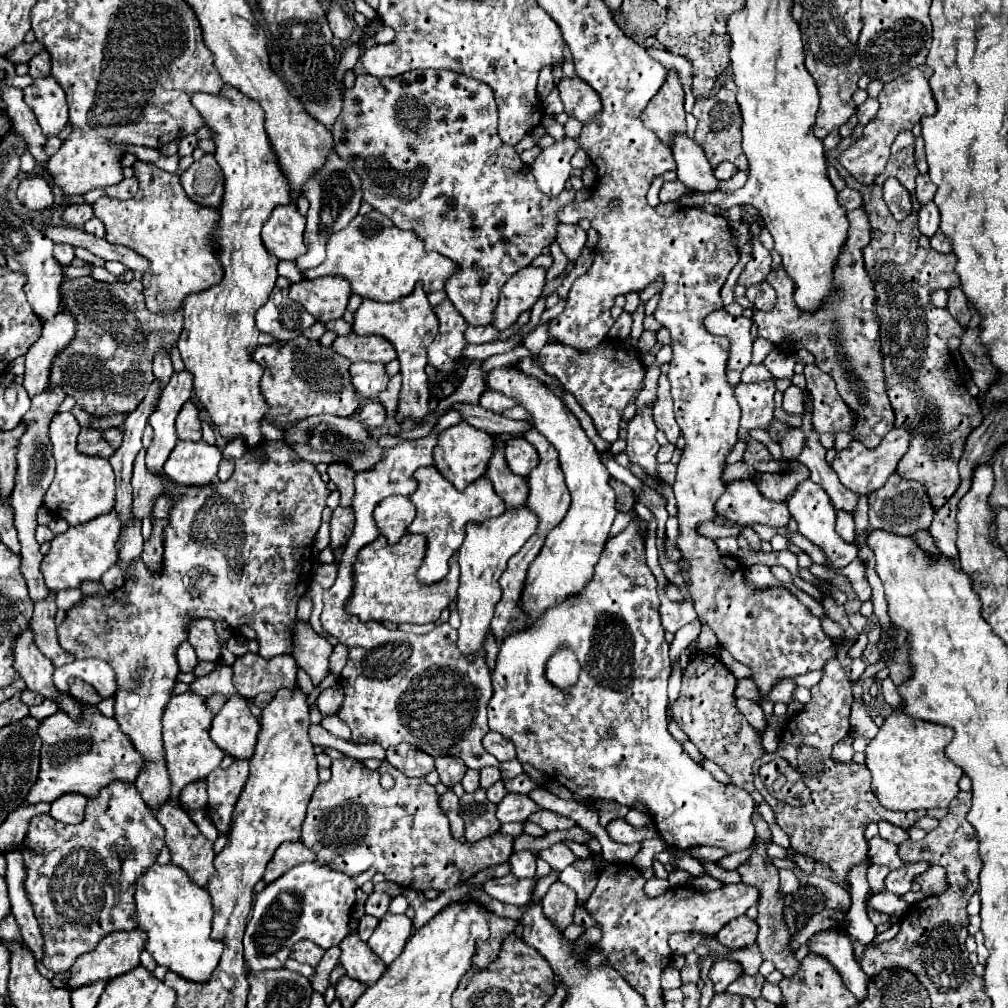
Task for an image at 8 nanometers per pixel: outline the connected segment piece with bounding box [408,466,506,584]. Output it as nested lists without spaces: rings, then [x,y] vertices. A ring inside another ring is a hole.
[[[434,466],[420,468],[414,476],[418,480],[418,488],[412,494],[410,502],[416,506],[416,518],[408,526],[408,532],[418,532],[426,536],[426,556],[422,560],[420,570],[416,572],[418,582],[432,584],[440,582],[448,574],[448,560],[450,556],[462,546],[466,536],[466,524],[468,522],[484,522],[488,518],[500,516],[504,508],[504,500],[496,496],[492,482],[488,478],[474,480],[464,492],[458,492],[450,480],[446,480]]]

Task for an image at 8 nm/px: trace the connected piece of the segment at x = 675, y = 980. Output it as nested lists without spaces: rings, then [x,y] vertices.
[[[668,966],[662,974],[662,988],[670,990],[670,988],[678,988],[680,984],[680,970],[674,966]]]

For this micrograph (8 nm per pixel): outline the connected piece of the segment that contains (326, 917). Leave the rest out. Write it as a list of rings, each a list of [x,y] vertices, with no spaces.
[[[316,862],[298,864],[280,876],[280,880],[268,884],[256,894],[252,916],[244,934],[244,960],[248,962],[250,974],[282,968],[288,960],[290,948],[302,938],[316,942],[324,950],[338,946],[348,932],[354,892],[354,878],[328,866],[318,866]]]

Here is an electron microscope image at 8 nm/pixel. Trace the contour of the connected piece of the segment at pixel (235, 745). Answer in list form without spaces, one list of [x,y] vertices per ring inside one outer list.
[[[232,694],[222,710],[214,716],[210,738],[218,748],[234,758],[250,758],[260,732],[260,722],[250,712],[250,700]]]

